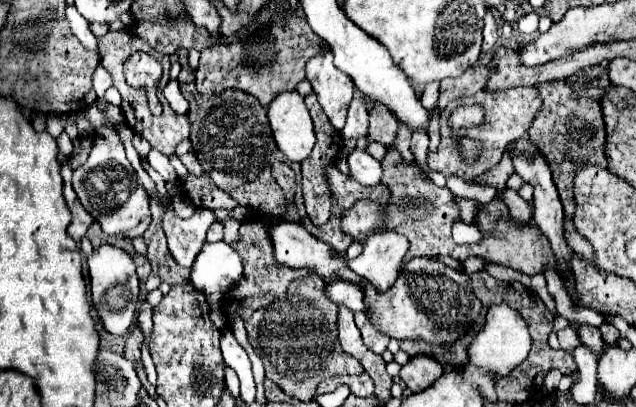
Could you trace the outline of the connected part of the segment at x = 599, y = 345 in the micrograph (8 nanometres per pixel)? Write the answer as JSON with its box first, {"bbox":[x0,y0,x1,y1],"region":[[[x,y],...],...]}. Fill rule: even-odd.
{"bbox":[576,325,604,353],"region":[[[576,325],[580,329],[580,339],[582,345],[588,345],[594,353],[600,353],[604,349],[604,341],[600,335],[600,329],[594,329],[590,325]]]}

